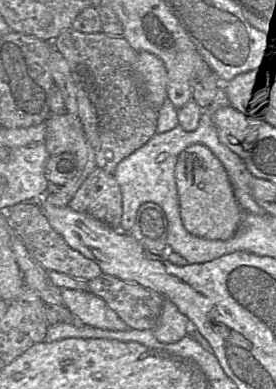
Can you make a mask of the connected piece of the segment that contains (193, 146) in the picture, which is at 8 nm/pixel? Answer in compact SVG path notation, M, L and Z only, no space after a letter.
M190 142L178 153L174 176L181 220L190 234L209 240L226 240L236 233L244 211L221 162L204 143Z

